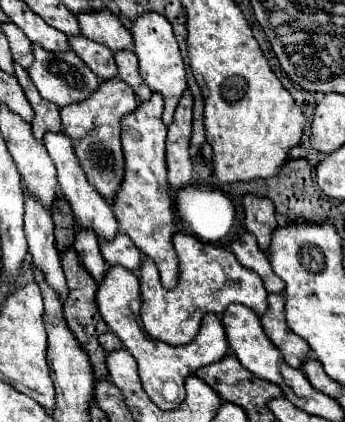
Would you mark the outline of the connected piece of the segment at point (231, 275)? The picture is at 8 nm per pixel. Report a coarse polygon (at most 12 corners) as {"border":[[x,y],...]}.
{"border":[[177,233],[179,285],[143,259],[141,319],[169,345],[191,343],[207,313],[267,311],[255,271],[227,247]]}

